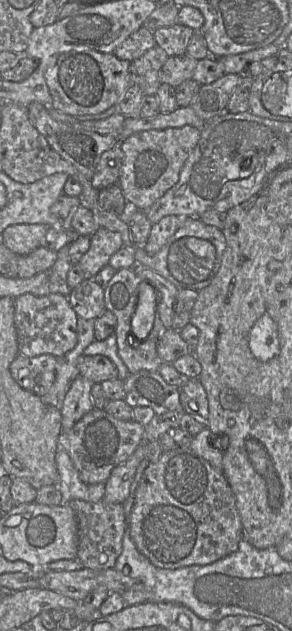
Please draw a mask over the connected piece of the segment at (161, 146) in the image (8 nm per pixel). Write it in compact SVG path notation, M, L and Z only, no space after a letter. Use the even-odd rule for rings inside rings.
M186 125L145 130L121 139L119 144L125 158L117 184L131 208L147 210L178 182L180 172L200 136L200 129Z

